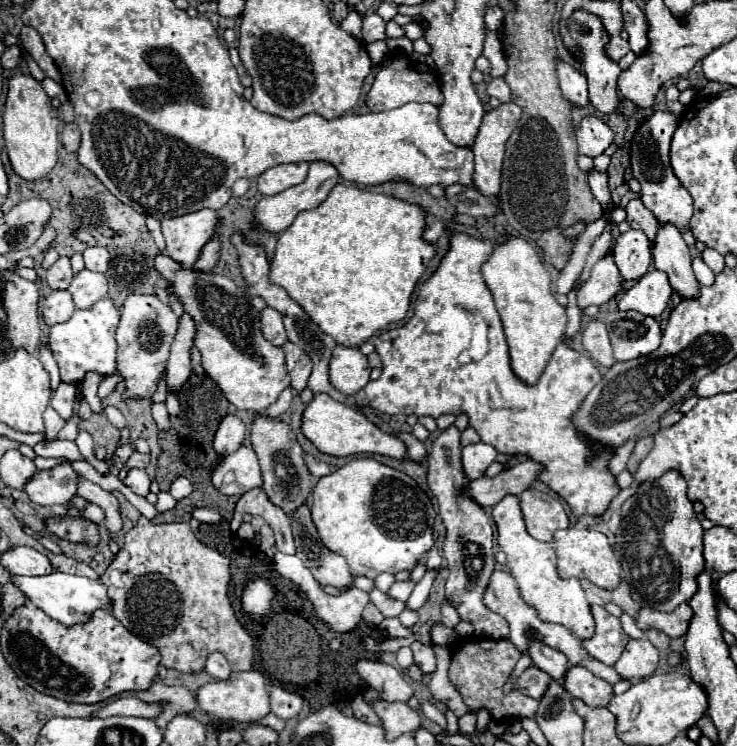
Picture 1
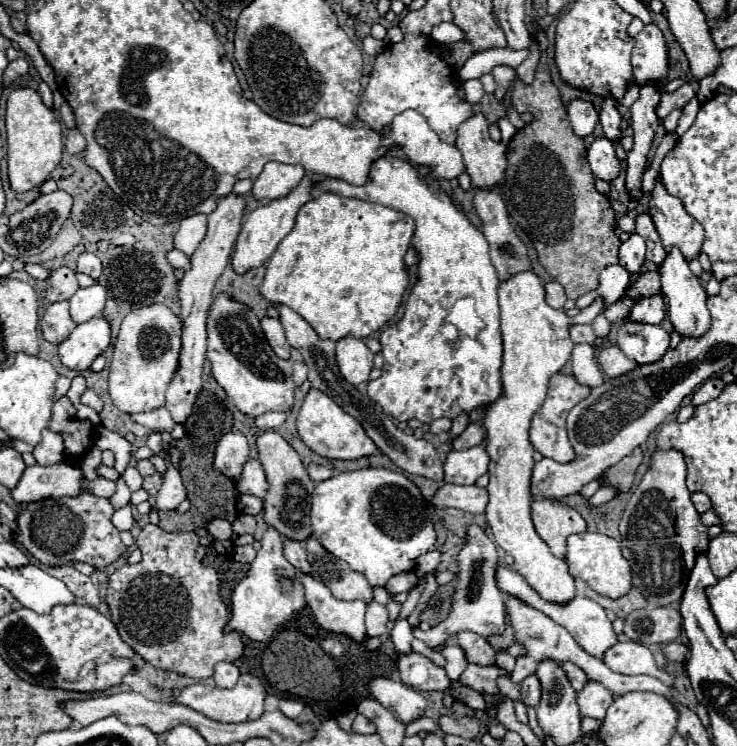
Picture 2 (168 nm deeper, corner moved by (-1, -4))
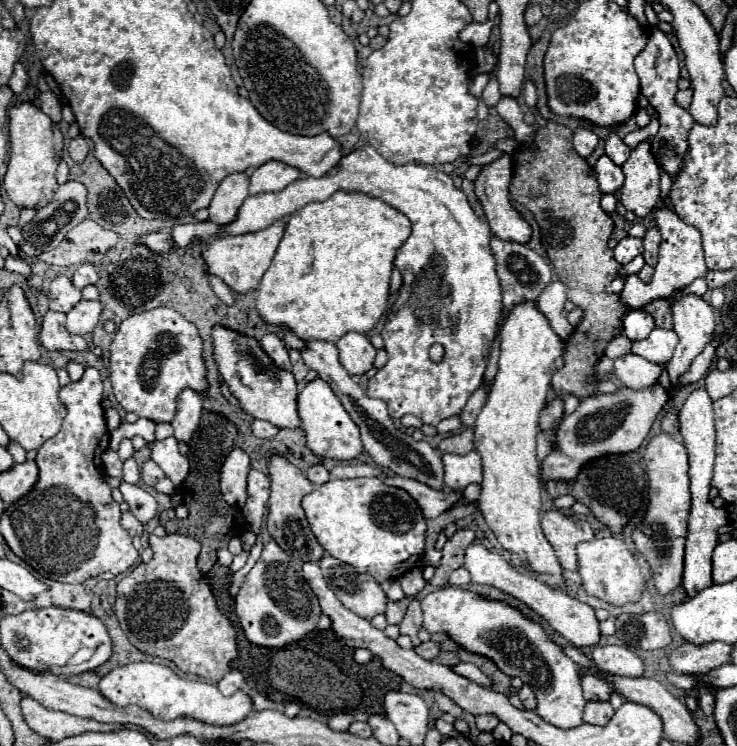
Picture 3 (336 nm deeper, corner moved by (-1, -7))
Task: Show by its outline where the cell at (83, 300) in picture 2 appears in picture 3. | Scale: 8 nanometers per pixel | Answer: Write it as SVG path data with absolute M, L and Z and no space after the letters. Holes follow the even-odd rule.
M78 302L70 312L68 312L68 320L66 320L66 330L72 332L72 334L78 334L78 336L84 336L84 334L90 334L98 320L100 320L100 312L102 312L102 306L100 302Z

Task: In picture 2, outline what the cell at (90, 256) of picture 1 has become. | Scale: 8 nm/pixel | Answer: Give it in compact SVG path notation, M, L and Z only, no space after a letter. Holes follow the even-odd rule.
M82 253L78 257L78 271L90 275L92 279L98 279L102 273L102 261L94 253Z

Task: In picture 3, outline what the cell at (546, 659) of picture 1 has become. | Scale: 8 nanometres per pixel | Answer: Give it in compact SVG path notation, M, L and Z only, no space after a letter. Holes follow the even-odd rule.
M582 676L582 690L584 690L584 698L598 702L598 700L608 700L612 694L612 688L596 676Z

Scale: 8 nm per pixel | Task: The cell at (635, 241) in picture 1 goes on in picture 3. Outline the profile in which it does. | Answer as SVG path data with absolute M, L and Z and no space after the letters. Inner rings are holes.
M626 236L618 242L618 246L614 248L614 258L620 262L620 264L628 264L632 258L636 258L638 254L644 252L644 246L642 246L642 240L640 238L634 238L634 236Z

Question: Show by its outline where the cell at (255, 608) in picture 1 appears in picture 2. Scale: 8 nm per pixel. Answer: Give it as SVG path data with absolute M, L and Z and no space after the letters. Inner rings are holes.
M268 527L260 543L262 547L256 559L252 561L250 571L236 585L232 593L232 617L230 617L230 627L234 631L244 633L252 641L268 641L278 629L278 625L284 625L306 605L304 591L300 583L294 579L296 569L282 555L282 535L276 529Z

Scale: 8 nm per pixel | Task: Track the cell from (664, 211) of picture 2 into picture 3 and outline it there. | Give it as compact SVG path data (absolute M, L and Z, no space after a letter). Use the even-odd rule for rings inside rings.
M658 208L658 210L654 210L654 216L656 216L658 230L662 234L658 264L656 264L656 270L654 270L650 284L644 284L636 274L628 276L624 290L622 290L622 302L632 310L642 308L656 298L672 298L676 288L684 288L684 286L692 284L696 278L704 278L708 272L706 262L704 262L704 254L702 254L700 232L696 228L684 224L670 208Z

